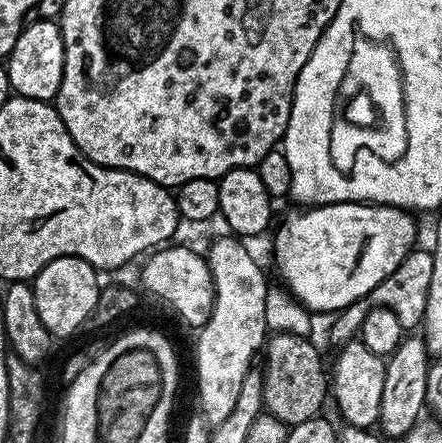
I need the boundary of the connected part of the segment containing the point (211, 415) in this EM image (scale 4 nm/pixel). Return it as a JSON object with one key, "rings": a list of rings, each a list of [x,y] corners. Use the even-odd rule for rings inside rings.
{"rings":[[[232,235],[217,238],[205,253],[212,273],[215,297],[207,323],[195,337],[199,413],[210,426],[222,423],[237,405],[245,373],[252,370],[255,354],[268,336],[265,301],[270,291],[267,277],[240,238]]]}

